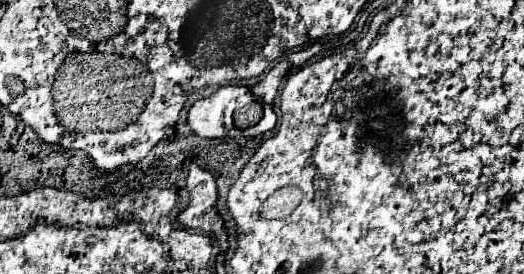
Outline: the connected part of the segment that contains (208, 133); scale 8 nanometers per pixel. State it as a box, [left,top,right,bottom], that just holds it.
[188,86,254,138]

